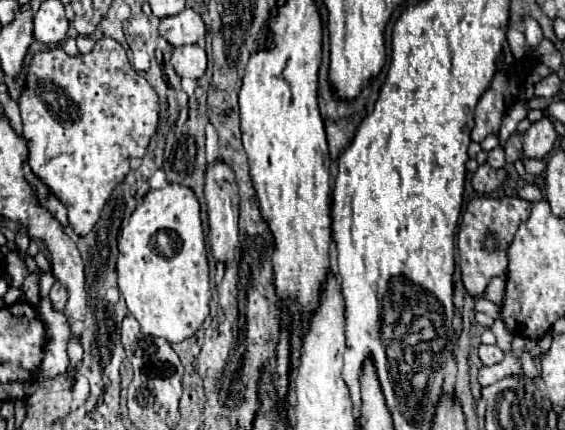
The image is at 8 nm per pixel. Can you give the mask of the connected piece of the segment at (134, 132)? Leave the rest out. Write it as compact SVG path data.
M112 38L96 40L90 54L68 56L64 48L48 48L32 56L26 82L20 94L20 112L24 138L30 148L32 172L50 188L50 192L68 208L68 218L78 236L84 236L98 222L100 212L112 190L130 170L130 160L142 158L158 126L158 94L142 74L136 74L128 62L126 50Z

